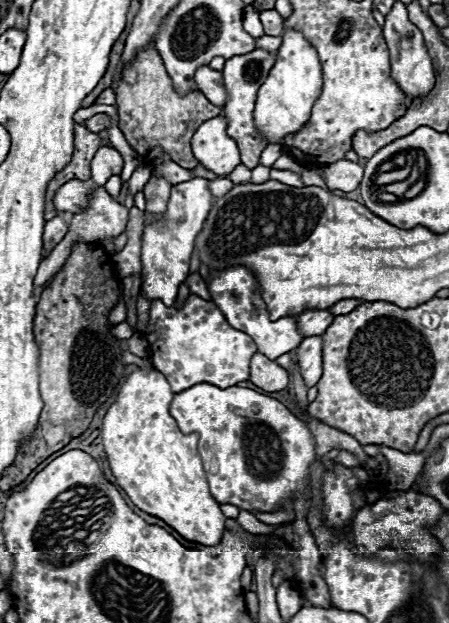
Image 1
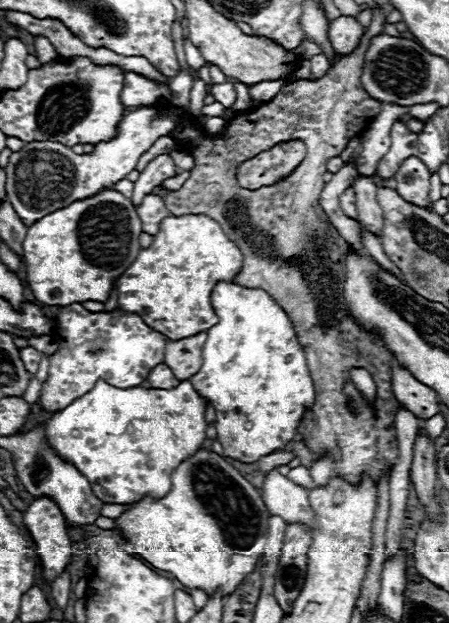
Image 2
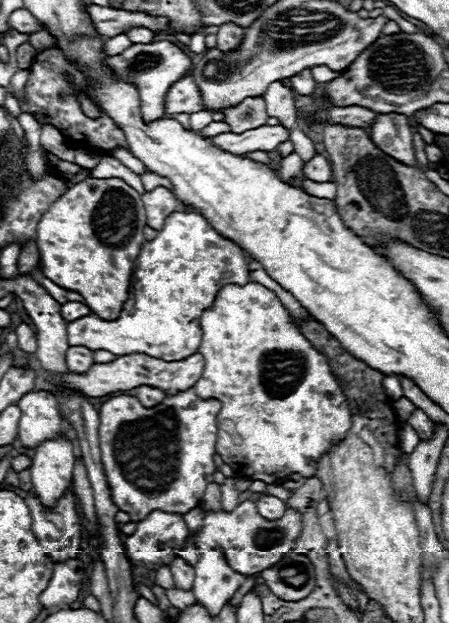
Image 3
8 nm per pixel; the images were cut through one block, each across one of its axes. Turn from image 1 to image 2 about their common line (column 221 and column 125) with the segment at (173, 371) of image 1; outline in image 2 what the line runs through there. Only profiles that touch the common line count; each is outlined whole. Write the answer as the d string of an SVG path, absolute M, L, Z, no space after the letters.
M78 302L60 310L56 336L60 340L56 342L58 352L50 356L48 380L42 382L38 396L38 406L46 412L72 404L78 396L86 394L96 380L106 380L118 388L140 386L150 370L164 362L166 344L170 342L134 312L122 312L120 308L112 312L90 312Z

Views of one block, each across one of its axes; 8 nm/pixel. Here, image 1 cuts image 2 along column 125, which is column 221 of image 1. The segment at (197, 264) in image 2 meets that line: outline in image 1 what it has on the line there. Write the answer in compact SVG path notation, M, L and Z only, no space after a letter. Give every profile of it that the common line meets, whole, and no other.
M228 268L228 272L210 272L208 290L212 294L214 304L222 310L222 314L226 316L230 326L252 336L258 346L258 352L262 352L270 360L294 350L296 344L300 344L300 340L304 338L296 328L296 318L284 316L276 322L272 322L268 318L266 304L262 302L260 294L256 292L256 280L246 268Z

